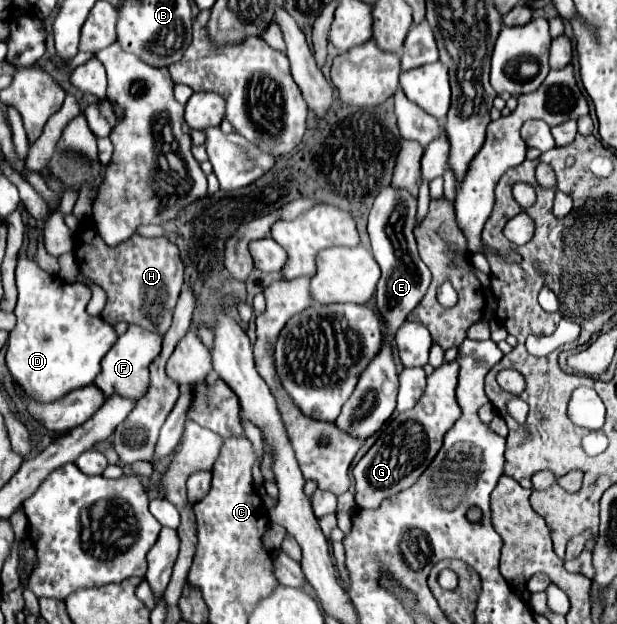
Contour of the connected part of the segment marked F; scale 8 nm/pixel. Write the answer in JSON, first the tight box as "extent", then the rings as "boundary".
{"extent":[95,325,163,399],"boundary":[[[129,325],[127,333],[121,335],[115,345],[109,349],[109,353],[103,357],[101,361],[101,373],[95,379],[95,385],[105,393],[111,395],[111,391],[115,391],[117,395],[129,397],[129,399],[139,399],[139,395],[143,395],[143,391],[147,391],[147,383],[149,383],[149,363],[161,353],[161,341],[163,337],[159,333],[149,333],[145,329],[141,329],[139,325]]]}

